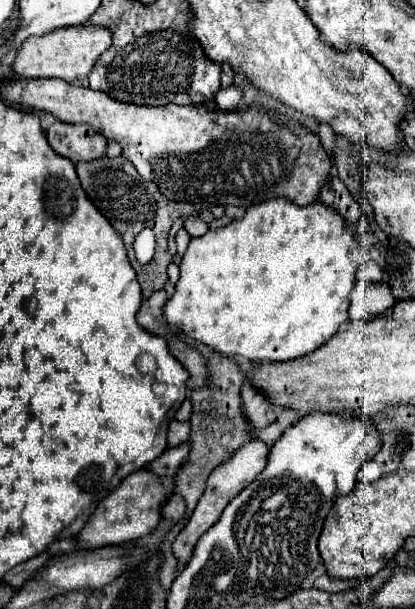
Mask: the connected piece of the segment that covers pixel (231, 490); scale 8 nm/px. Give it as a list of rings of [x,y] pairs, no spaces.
[[[251,439],[251,443],[247,443],[245,447],[241,447],[241,449],[231,457],[229,463],[217,467],[217,469],[211,473],[211,477],[209,477],[209,481],[207,481],[207,489],[205,489],[203,497],[199,499],[199,503],[197,503],[197,507],[195,507],[195,511],[193,511],[189,523],[187,523],[185,529],[175,537],[175,541],[173,541],[173,545],[171,545],[173,555],[175,555],[177,563],[179,563],[179,567],[185,565],[185,563],[191,559],[195,543],[199,541],[199,537],[201,537],[209,527],[213,527],[213,523],[219,521],[219,517],[221,517],[223,509],[227,507],[227,503],[229,503],[241,489],[245,489],[245,487],[263,471],[265,461],[267,461],[267,453],[269,453],[269,447],[267,447],[263,441]]]

